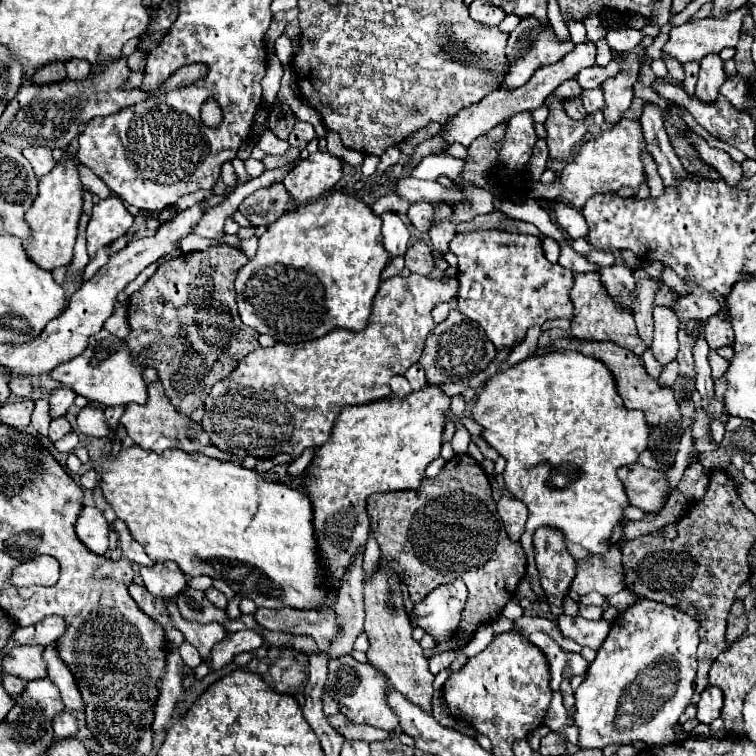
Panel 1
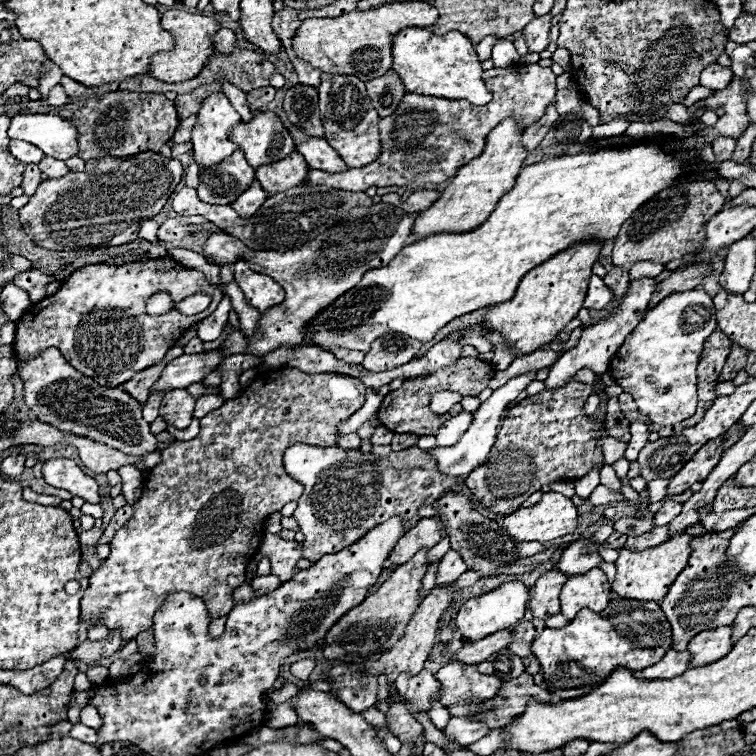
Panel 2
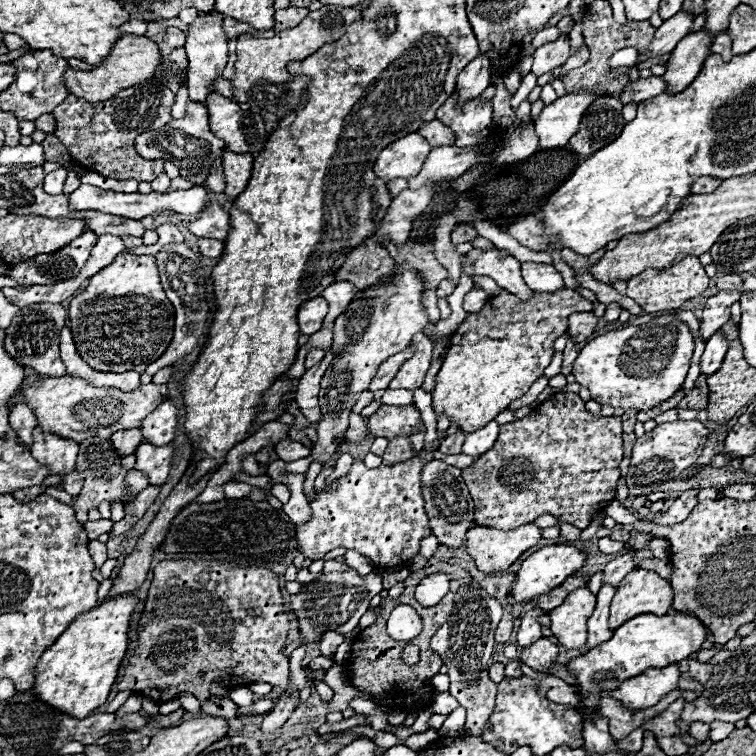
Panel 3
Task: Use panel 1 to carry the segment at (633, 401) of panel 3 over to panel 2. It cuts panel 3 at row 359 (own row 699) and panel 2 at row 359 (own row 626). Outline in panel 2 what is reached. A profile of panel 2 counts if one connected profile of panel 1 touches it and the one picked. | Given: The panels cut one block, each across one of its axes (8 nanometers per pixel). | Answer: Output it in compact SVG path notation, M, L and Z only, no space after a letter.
M704 290L676 292L658 306L646 310L638 326L628 334L610 360L610 374L624 392L634 396L640 412L654 424L670 426L688 420L696 412L696 364L706 338L716 330L716 308Z

